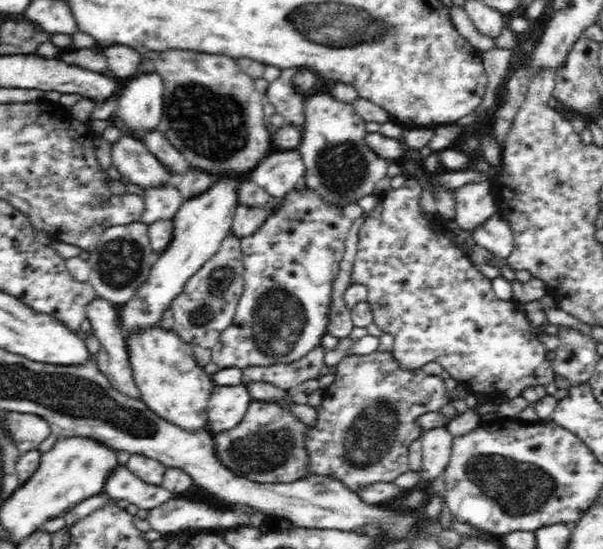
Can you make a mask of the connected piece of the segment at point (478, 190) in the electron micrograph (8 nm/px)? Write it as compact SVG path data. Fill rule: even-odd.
M488 179L458 187L453 193L456 201L454 221L461 229L472 230L494 216Z

